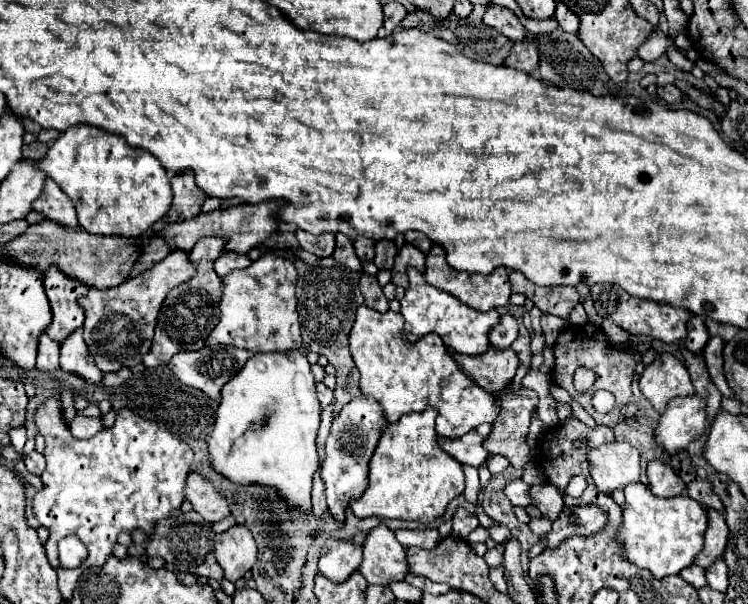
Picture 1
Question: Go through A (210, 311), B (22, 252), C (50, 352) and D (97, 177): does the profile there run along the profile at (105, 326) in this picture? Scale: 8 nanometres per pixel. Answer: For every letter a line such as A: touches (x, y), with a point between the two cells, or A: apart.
A: touches (165, 299)
B: touches (109, 287)
C: apart
D: apart

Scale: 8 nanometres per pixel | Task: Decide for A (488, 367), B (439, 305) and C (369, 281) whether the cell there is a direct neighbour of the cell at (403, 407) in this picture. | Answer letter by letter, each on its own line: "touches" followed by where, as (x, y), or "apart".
A: touches (468, 377)
B: touches (424, 336)
C: touches (374, 308)

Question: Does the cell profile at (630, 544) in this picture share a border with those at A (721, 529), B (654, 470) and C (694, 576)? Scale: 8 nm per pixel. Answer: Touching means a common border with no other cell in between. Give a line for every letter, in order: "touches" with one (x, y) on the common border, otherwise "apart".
A: touches (703, 535)
B: touches (662, 497)
C: touches (685, 567)

